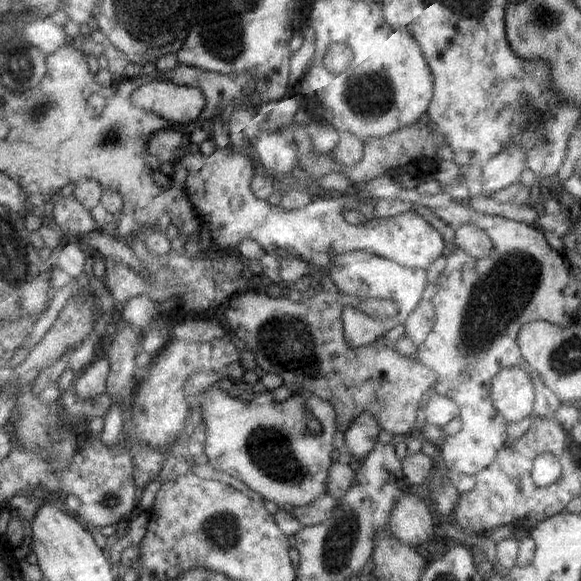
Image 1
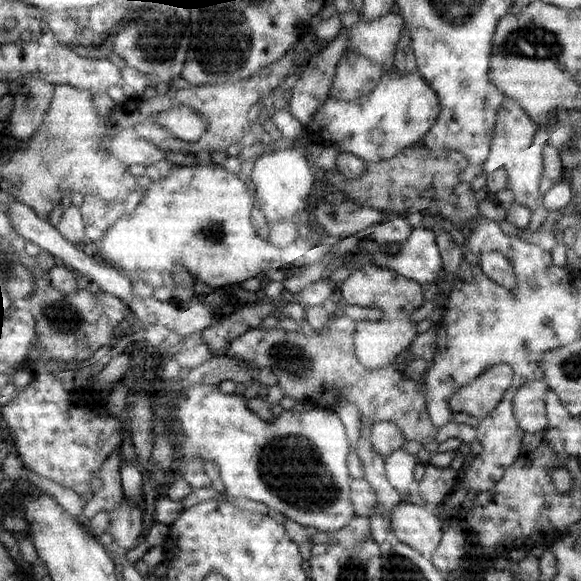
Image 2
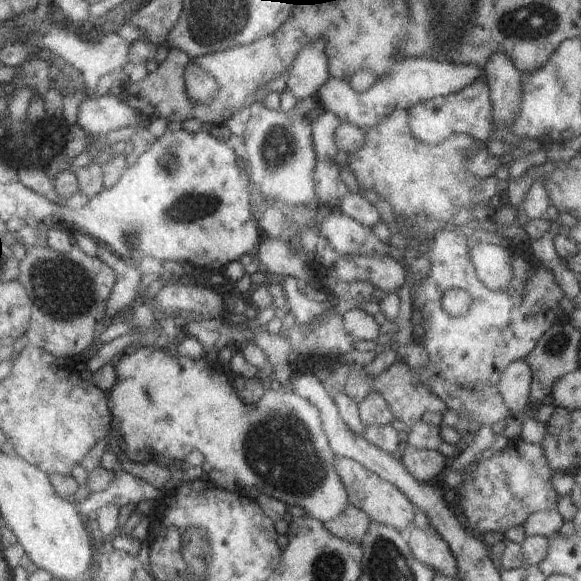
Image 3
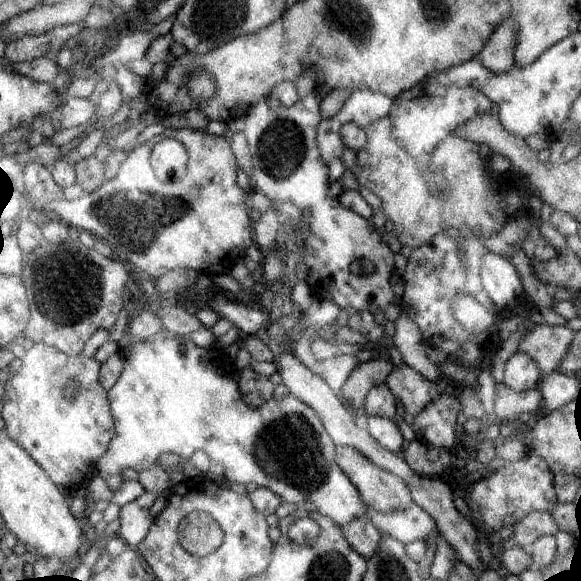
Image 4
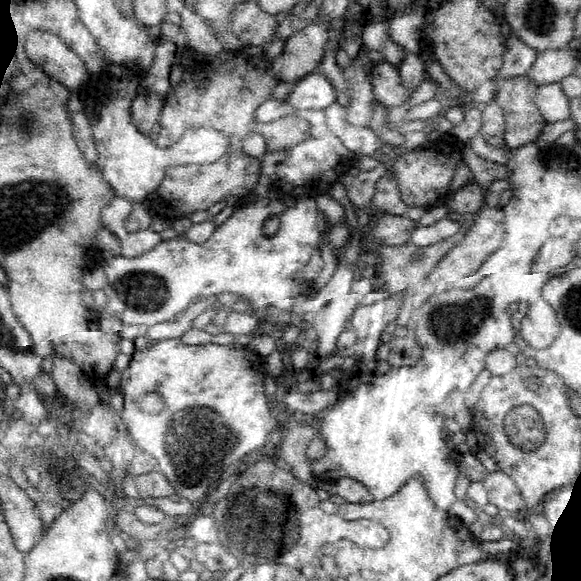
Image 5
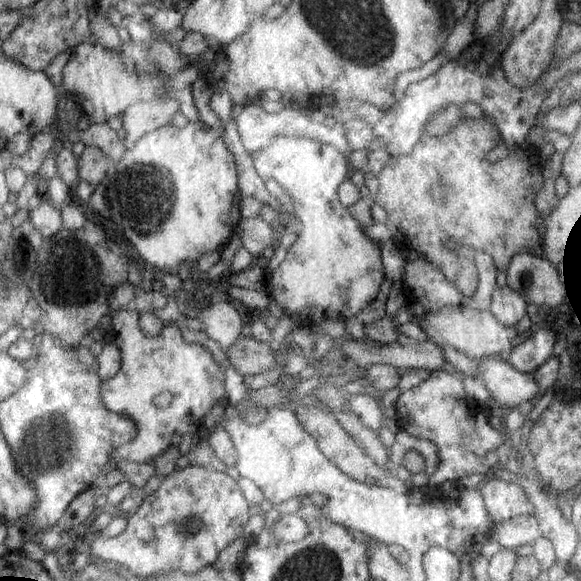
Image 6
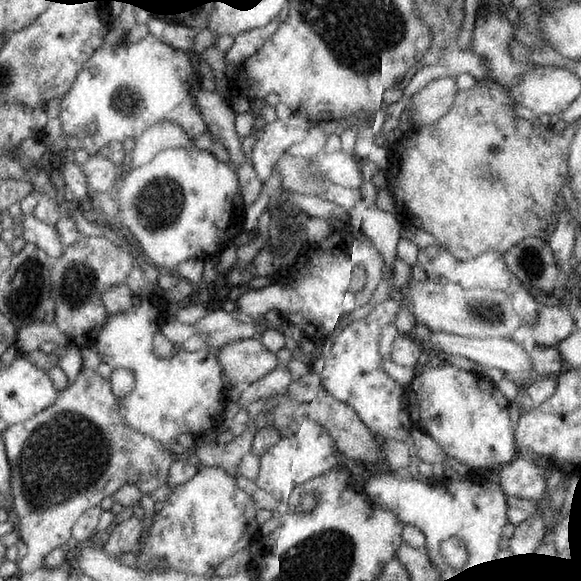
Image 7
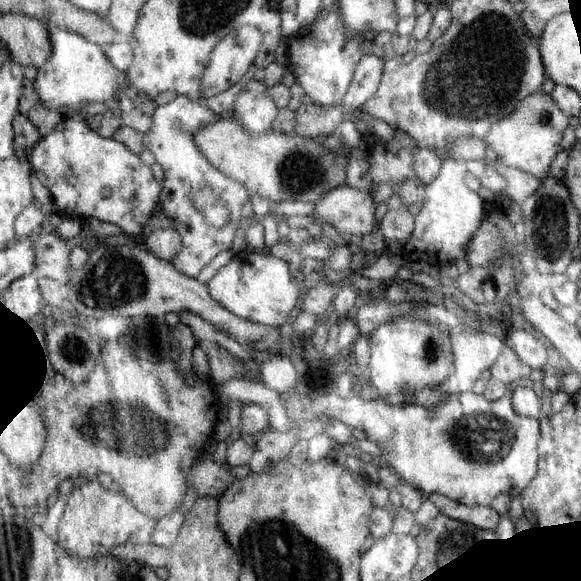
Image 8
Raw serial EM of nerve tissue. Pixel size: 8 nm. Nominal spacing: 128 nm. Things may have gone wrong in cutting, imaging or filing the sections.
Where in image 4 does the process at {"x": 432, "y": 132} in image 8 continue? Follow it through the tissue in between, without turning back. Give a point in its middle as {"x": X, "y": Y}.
{"x": 66, "y": 438}

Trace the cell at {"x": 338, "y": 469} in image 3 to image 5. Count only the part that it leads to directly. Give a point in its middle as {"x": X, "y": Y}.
{"x": 486, "y": 236}

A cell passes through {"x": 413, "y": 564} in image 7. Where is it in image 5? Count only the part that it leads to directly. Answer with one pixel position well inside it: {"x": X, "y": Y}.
{"x": 556, "y": 253}

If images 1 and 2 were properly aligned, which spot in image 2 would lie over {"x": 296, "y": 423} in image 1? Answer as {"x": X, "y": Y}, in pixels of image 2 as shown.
{"x": 310, "y": 444}

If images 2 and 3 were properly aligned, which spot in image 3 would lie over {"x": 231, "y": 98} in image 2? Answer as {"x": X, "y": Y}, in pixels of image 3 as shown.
{"x": 229, "y": 73}

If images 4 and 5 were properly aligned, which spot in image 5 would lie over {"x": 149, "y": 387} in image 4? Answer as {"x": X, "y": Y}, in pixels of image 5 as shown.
{"x": 375, "y": 459}

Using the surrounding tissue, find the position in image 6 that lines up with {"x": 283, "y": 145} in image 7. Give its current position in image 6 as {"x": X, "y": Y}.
{"x": 281, "y": 134}

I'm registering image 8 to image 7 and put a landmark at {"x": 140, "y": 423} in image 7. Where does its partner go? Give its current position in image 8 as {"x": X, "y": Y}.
{"x": 411, "y": 123}

